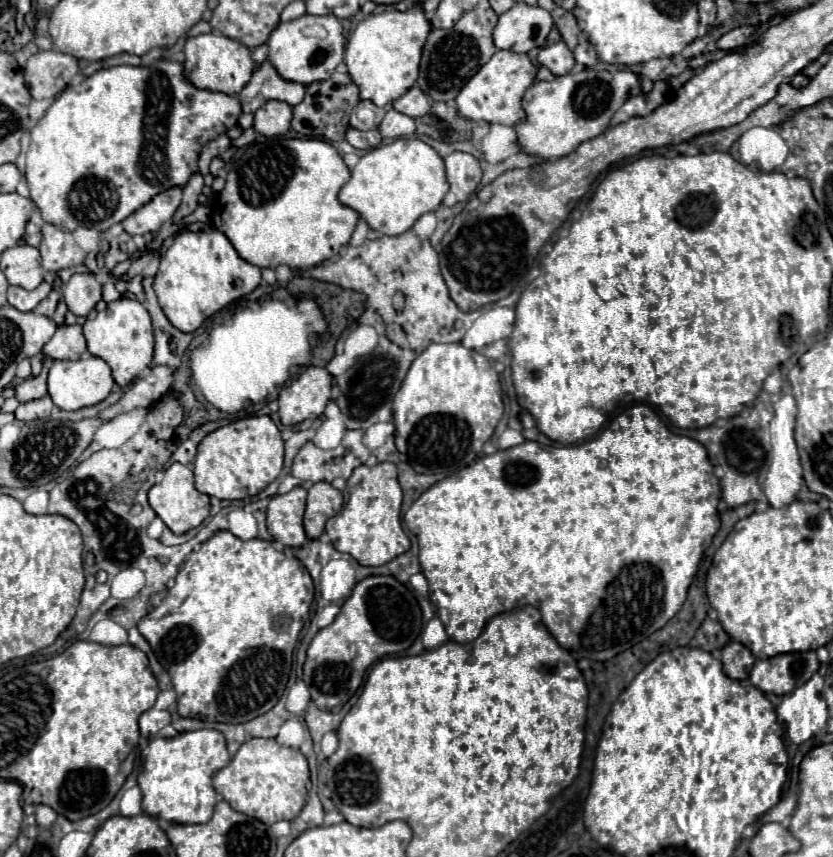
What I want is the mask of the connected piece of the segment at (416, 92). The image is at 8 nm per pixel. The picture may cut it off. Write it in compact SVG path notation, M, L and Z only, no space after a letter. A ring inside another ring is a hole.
M411 87L403 97L393 101L393 109L403 115L409 115L413 119L423 117L431 109L431 99L419 87Z

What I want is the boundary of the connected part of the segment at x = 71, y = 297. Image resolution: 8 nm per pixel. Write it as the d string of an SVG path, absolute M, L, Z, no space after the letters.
M77 273L63 285L63 301L75 315L87 315L101 301L101 283L91 273Z

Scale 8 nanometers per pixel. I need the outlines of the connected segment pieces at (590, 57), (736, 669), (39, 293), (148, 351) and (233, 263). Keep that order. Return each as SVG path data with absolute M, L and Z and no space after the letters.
M585 39L575 47L573 55L575 55L575 61L579 65L585 65L585 67L593 67L599 61L597 53L595 53L595 47L589 41L585 41Z
M729 641L723 651L721 651L721 661L723 661L723 667L725 667L725 673L731 677L731 679L747 679L753 665L755 665L755 655L741 643L737 641Z
M41 283L33 291L27 291L23 287L9 287L7 299L9 299L9 305L13 305L19 311L33 311L49 295L49 291L51 291L51 285L47 283Z
M117 299L107 303L107 307L99 311L95 319L85 321L83 335L87 341L87 351L93 357L107 361L107 365L113 371L115 383L121 387L135 381L153 361L155 341L151 317L145 305L137 299Z
M185 231L161 257L153 281L155 295L169 323L179 331L193 333L201 323L235 299L249 295L261 283L261 269L243 261L221 231Z

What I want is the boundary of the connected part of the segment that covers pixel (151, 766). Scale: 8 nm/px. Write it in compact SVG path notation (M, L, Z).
M197 729L171 739L153 739L145 749L143 771L137 779L143 791L143 811L171 823L207 823L217 803L213 775L229 761L225 737L217 729Z

